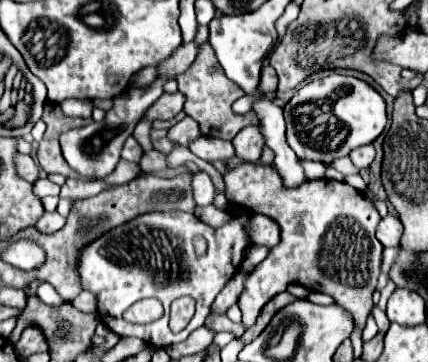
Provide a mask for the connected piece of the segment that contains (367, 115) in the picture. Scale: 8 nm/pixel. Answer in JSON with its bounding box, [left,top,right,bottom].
[284,74,386,164]

